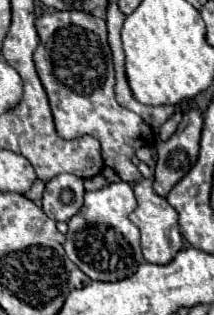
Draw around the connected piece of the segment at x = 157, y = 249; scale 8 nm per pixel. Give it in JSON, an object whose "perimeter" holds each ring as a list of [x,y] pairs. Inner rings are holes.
{"perimeter":[[[154,176],[148,179],[140,179],[138,183],[132,183],[132,191],[136,195],[136,209],[130,213],[130,221],[140,229],[142,235],[142,255],[148,263],[156,263],[156,265],[166,265],[174,259],[174,255],[184,247],[184,239],[180,235],[178,229],[178,213],[174,211],[174,207],[160,195],[156,195],[153,189]]]}

